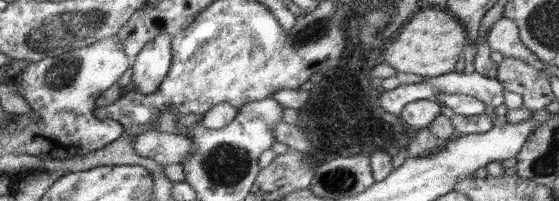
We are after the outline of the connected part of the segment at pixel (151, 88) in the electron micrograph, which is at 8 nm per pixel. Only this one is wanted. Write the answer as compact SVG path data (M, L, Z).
M162 33L144 47L131 64L131 81L136 83L136 91L149 94L156 92L162 80L169 73L173 63L173 37Z

